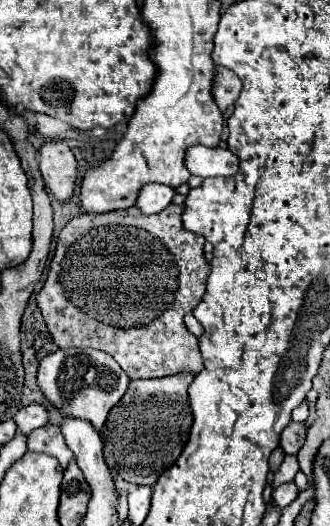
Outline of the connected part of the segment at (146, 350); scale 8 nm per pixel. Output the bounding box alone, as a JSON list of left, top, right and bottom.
[37,205,209,379]

